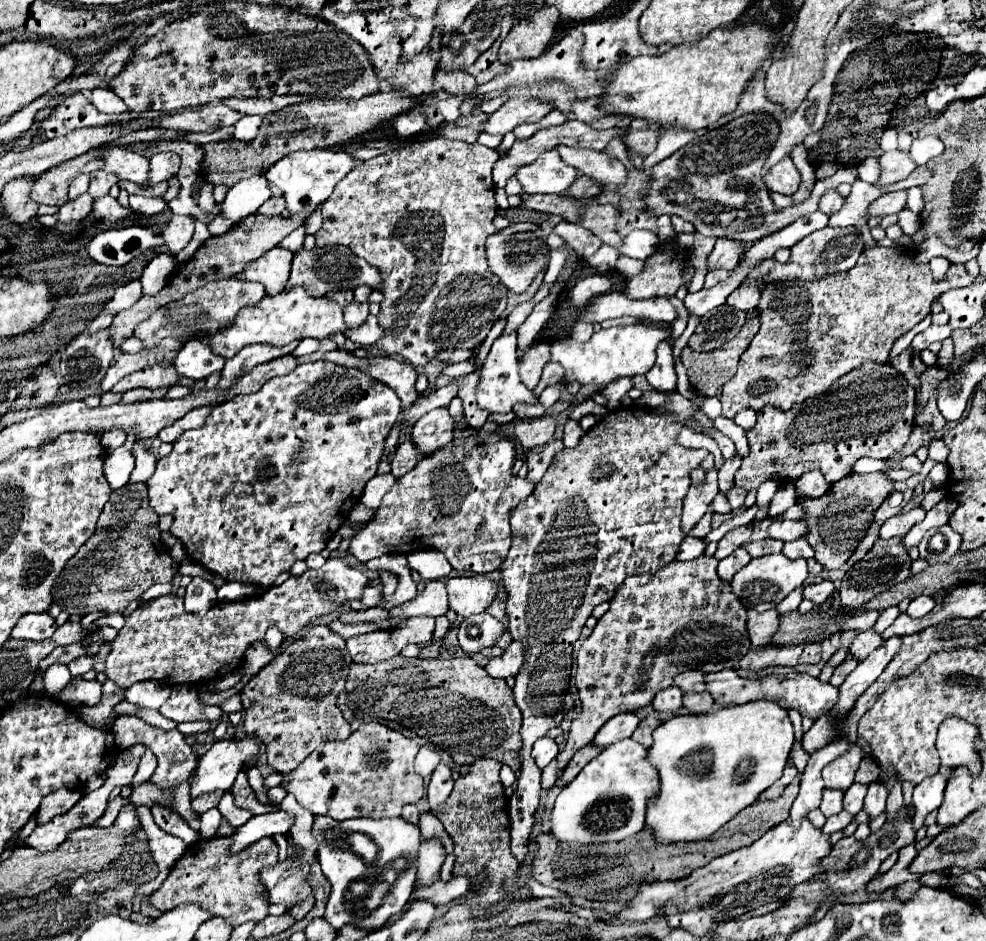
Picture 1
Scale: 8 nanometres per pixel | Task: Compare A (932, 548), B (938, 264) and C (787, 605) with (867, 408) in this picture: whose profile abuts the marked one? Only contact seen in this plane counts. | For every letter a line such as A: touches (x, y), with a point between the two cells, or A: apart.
A: apart
B: apart
C: apart

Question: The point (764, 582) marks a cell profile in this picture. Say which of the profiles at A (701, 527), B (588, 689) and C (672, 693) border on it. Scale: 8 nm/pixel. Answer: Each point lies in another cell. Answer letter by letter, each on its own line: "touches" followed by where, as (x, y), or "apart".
A: apart
B: touches (737, 596)
C: apart

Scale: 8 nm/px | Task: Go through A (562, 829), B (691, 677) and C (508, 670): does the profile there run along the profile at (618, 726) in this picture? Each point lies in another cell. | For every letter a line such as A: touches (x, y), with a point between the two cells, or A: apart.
A: touches (616, 742)
B: apart
C: apart

